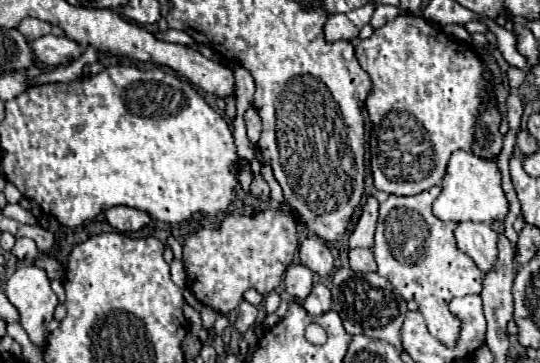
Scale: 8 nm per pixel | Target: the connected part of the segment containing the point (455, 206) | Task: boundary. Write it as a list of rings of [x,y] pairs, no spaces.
[[[455,151],[447,163],[447,171],[439,187],[441,195],[435,199],[435,217],[439,217],[441,221],[491,223],[495,219],[505,219],[507,215],[507,199],[501,189],[497,159],[487,161],[467,151]]]

